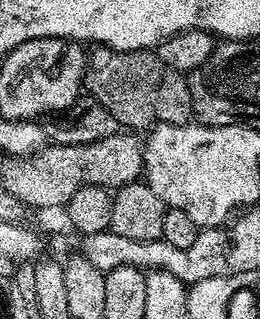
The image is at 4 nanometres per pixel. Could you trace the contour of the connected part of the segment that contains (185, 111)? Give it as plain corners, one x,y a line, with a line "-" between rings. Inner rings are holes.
93,48
86,57
84,84
87,92
92,92
91,100
95,104
106,107
117,123
132,131
148,131
153,125
187,125
194,117
187,76
177,73
174,67
166,67
166,63
162,63
162,59
152,51
127,53
117,49

